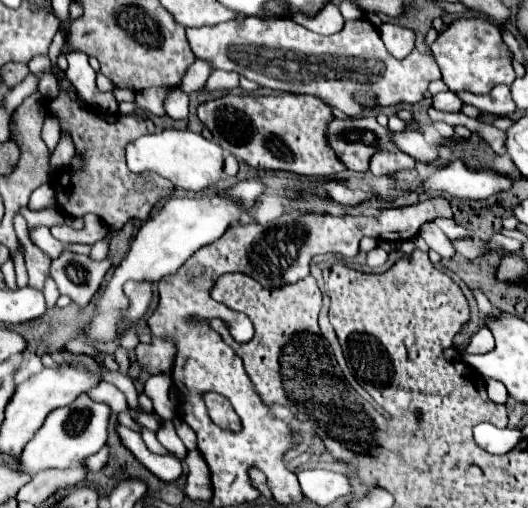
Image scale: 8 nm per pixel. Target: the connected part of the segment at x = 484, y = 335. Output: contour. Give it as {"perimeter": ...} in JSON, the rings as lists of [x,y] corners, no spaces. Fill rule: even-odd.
{"perimeter":[[[482,326],[480,332],[476,336],[472,336],[472,340],[470,340],[470,344],[466,346],[464,352],[484,354],[484,352],[490,352],[492,348],[494,348],[494,336],[492,336],[492,332],[486,326]]]}

